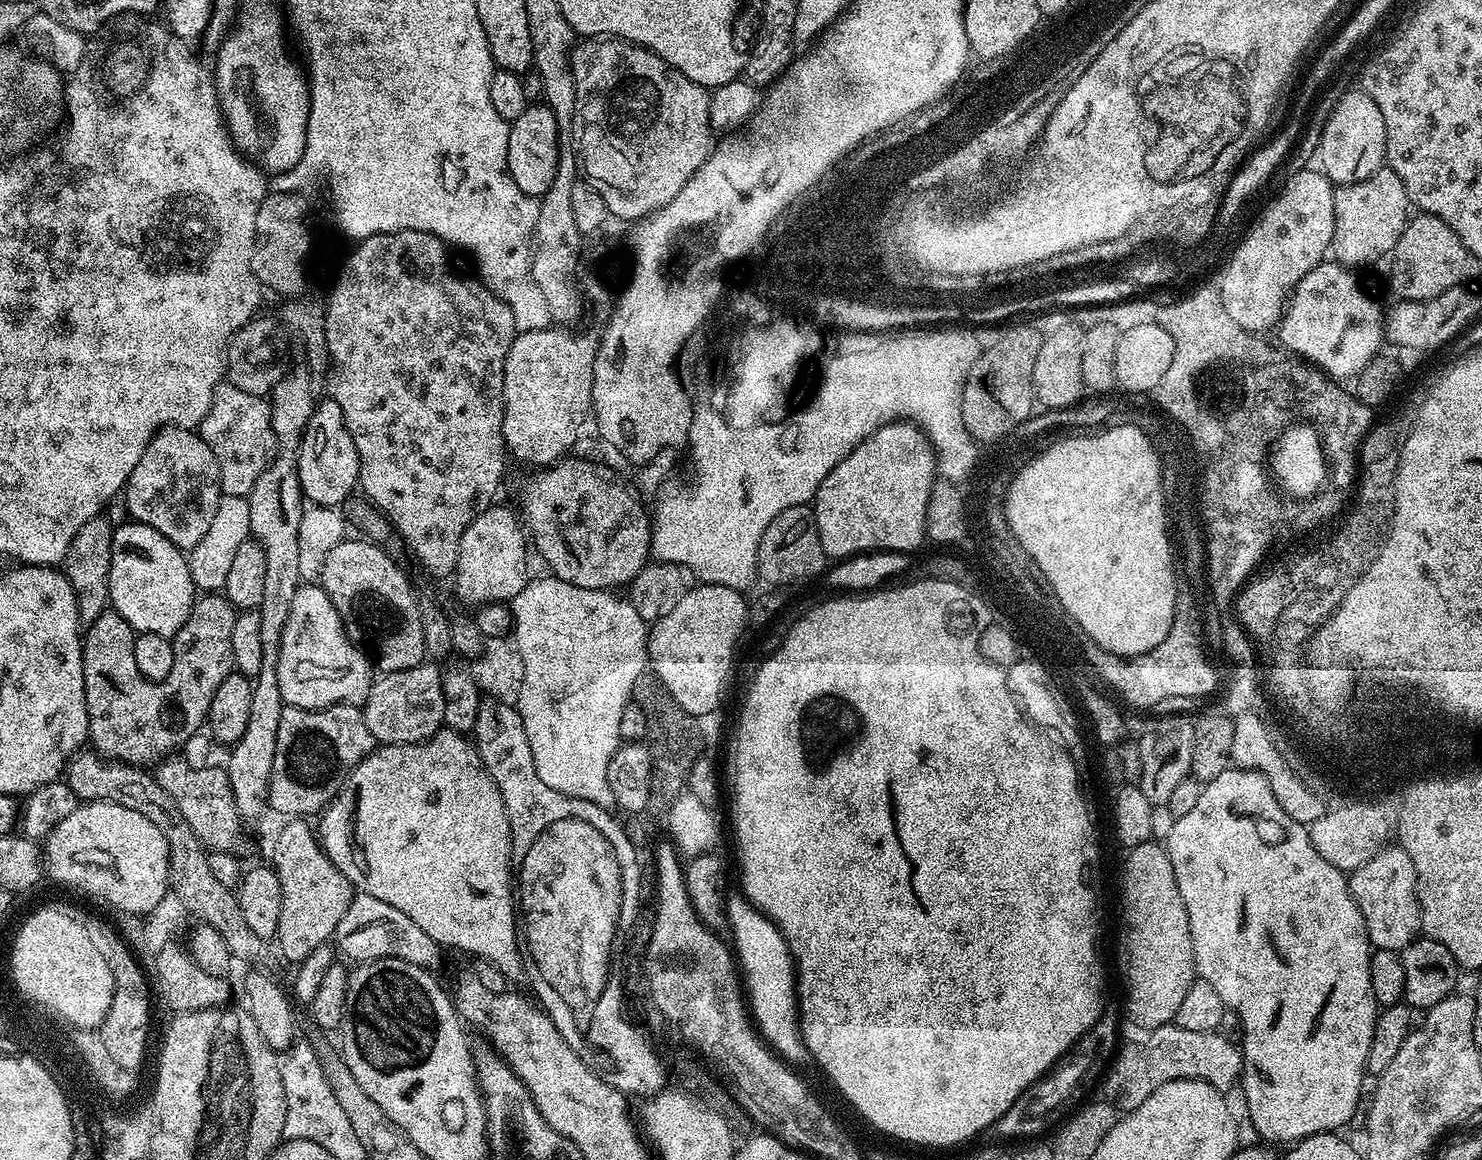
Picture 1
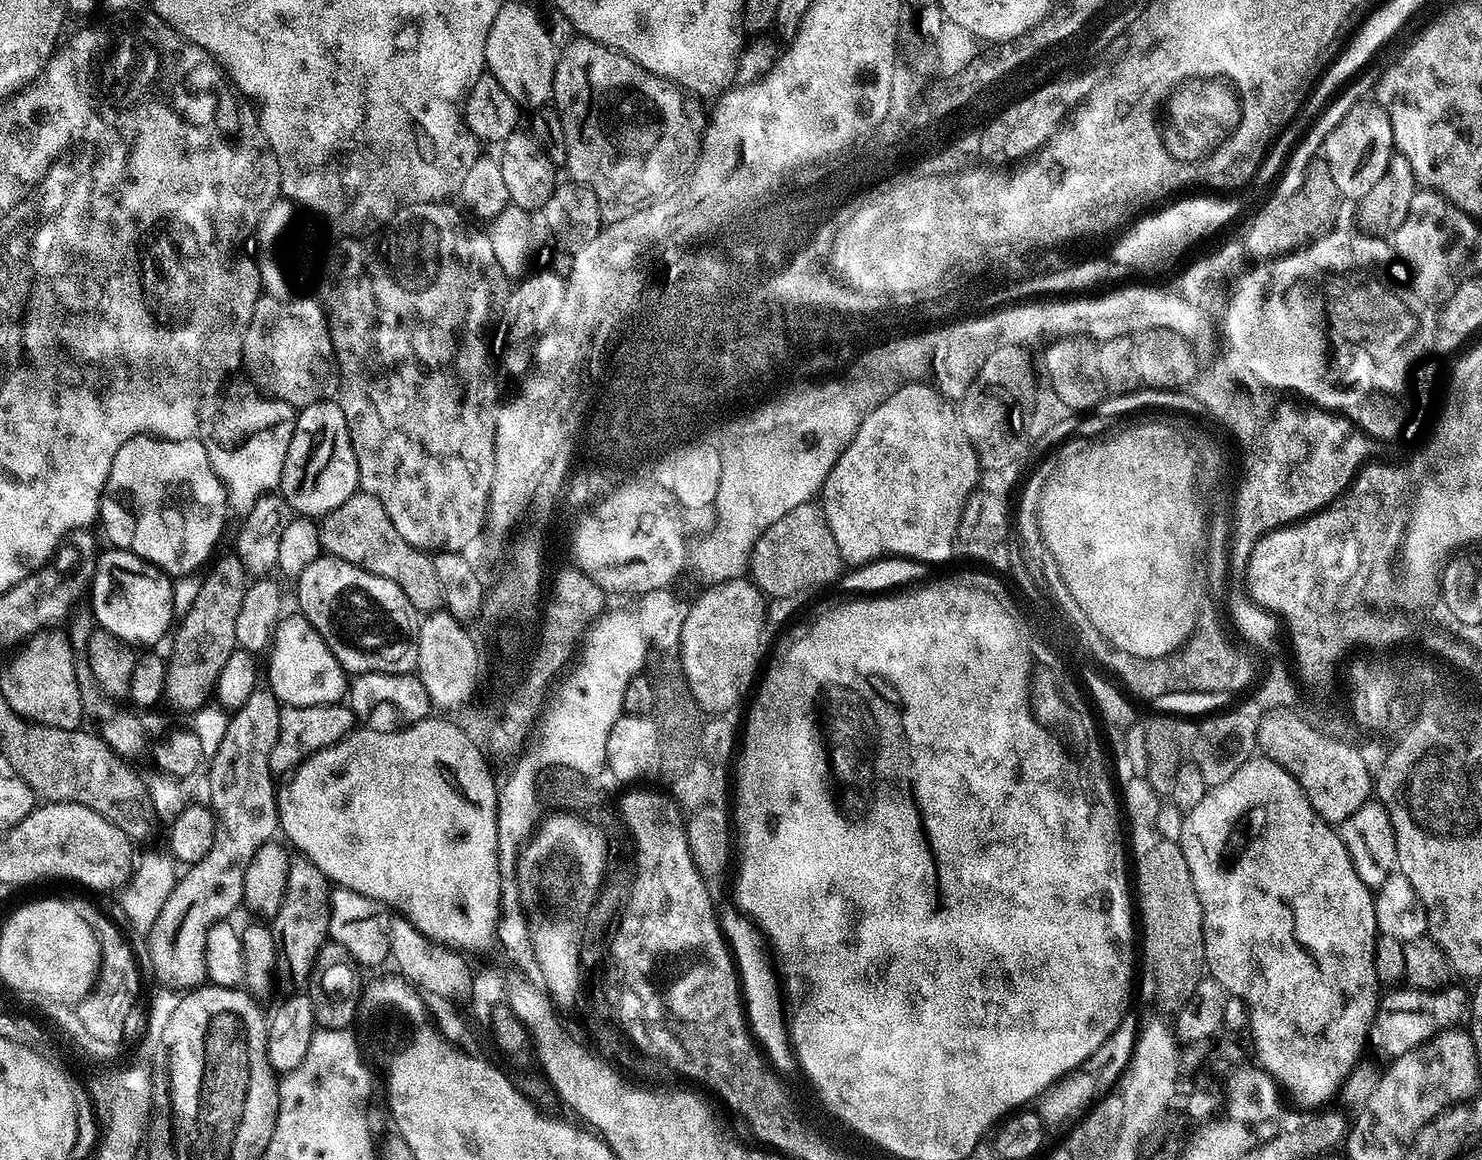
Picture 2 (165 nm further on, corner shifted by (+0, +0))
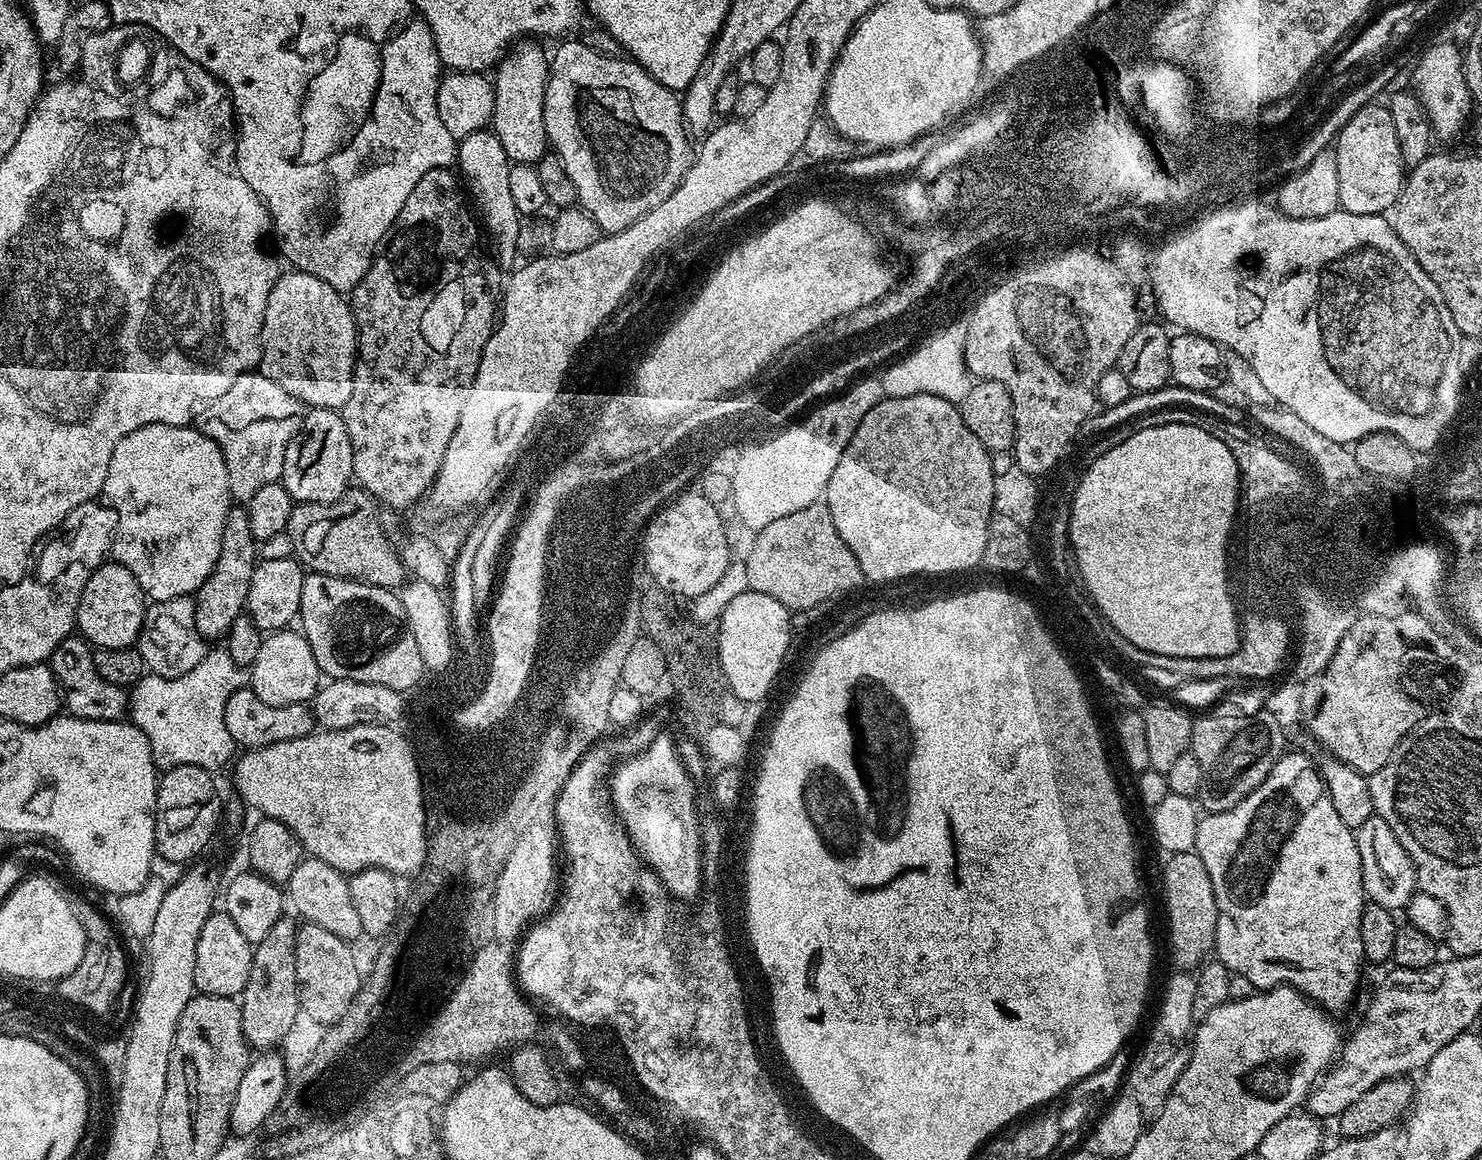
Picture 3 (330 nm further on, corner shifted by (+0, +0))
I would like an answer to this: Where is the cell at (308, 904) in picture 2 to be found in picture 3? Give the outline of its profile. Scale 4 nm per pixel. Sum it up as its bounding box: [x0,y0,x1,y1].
[239,915,298,1050]

